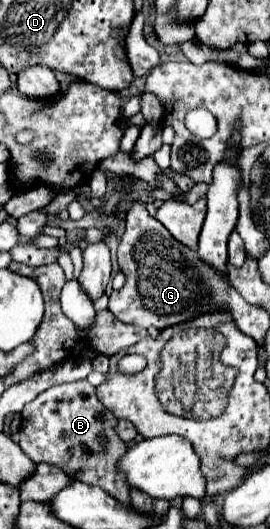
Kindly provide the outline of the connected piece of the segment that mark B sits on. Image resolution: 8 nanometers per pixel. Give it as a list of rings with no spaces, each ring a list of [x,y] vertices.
[[[87,380],[57,384],[25,404],[21,422],[21,450],[33,462],[45,462],[61,468],[73,480],[99,486],[123,504],[129,504],[129,488],[113,470],[113,462],[121,458],[127,444],[113,432],[115,416],[107,412],[95,396],[95,386]]]

